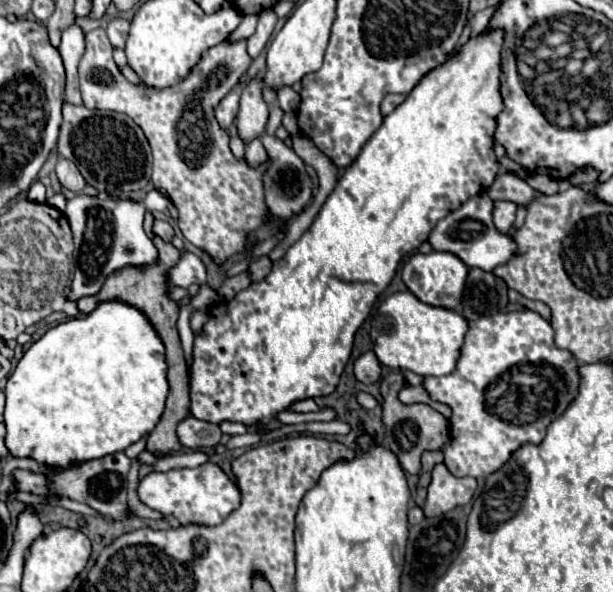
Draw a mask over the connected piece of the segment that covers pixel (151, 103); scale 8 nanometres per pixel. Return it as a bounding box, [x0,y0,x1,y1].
[78,29,270,265]

